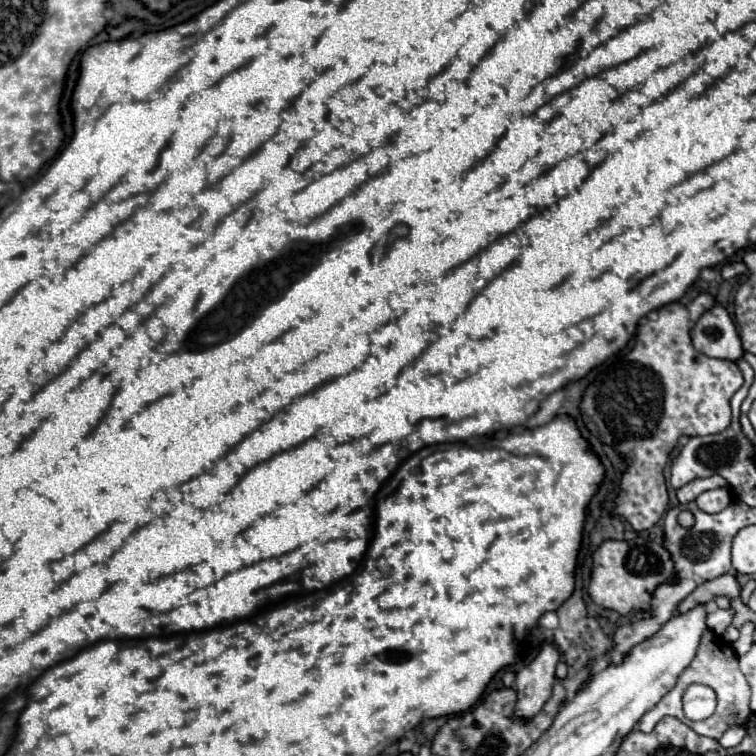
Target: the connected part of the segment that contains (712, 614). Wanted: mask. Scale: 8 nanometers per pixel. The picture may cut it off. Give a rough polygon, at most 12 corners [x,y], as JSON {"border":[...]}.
{"border":[[733,607],[707,609],[707,625],[723,635],[735,617]]}

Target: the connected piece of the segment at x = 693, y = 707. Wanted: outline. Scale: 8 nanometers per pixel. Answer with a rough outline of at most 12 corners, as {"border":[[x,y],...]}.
{"border":[[693,683],[683,693],[683,711],[703,721],[715,711],[715,691]]}

